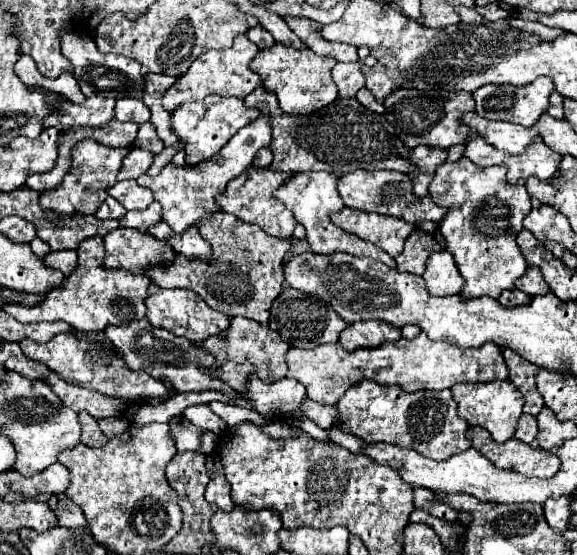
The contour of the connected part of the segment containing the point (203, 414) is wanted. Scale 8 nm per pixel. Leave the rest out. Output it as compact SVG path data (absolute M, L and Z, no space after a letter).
M208 405L188 407L184 411L184 417L202 431L212 431L216 435L222 435L224 431L228 431L228 423L224 419L220 419L216 413L212 413Z

